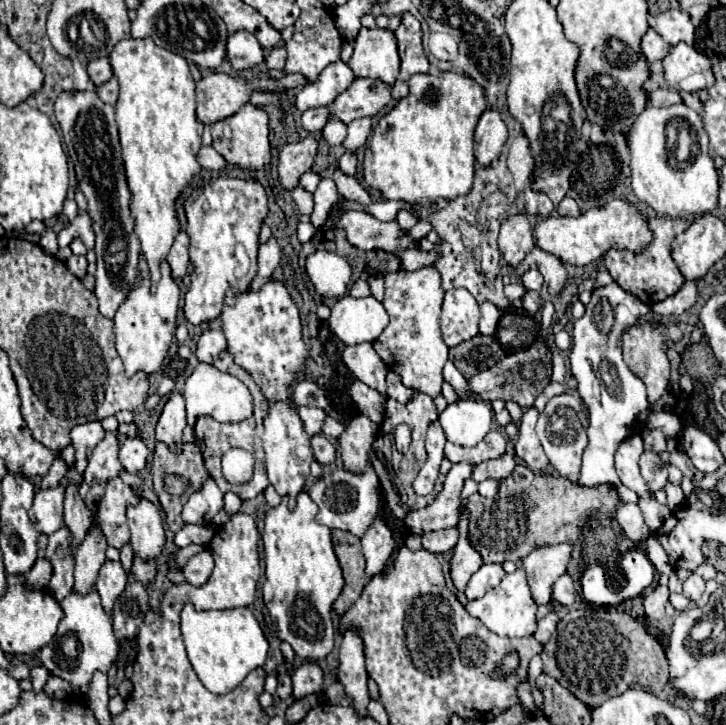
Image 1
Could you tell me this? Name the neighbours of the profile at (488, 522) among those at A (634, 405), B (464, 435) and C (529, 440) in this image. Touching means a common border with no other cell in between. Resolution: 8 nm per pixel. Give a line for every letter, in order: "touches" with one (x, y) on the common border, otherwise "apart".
A: touches (597, 485)
B: apart
C: touches (531, 469)

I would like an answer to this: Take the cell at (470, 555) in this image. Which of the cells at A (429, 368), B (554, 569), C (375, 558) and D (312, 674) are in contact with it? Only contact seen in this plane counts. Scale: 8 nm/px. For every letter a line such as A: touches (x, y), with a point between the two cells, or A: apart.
A: apart
B: apart
C: apart
D: apart

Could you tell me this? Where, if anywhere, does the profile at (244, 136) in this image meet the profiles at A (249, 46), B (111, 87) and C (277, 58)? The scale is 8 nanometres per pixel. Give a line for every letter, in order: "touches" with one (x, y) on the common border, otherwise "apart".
A: apart
B: apart
C: apart

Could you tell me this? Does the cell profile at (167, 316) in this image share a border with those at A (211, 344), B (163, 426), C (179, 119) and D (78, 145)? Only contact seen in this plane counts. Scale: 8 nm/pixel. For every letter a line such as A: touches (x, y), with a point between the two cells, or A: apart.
A: apart
B: apart
C: touches (149, 271)
D: touches (131, 288)

